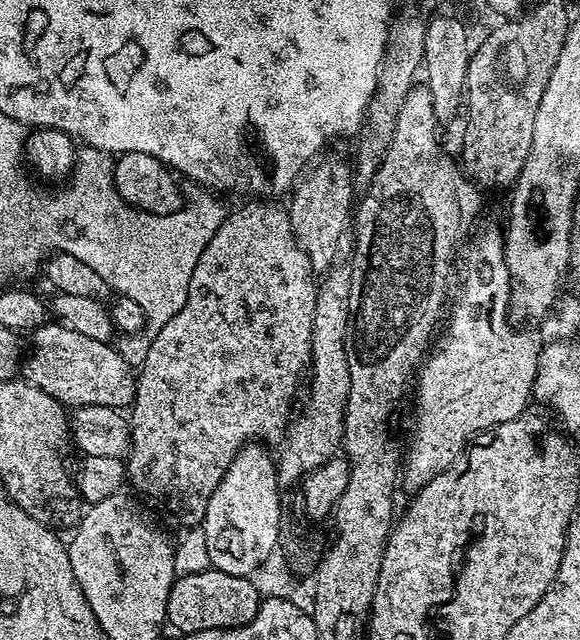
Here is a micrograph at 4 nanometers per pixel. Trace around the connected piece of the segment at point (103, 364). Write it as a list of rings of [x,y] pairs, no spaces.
[[[47,321],[34,329],[32,338],[20,367],[21,378],[48,393],[59,405],[70,409],[92,405],[126,409],[133,404],[136,371],[117,346],[92,341],[92,337],[83,337],[57,321]]]

